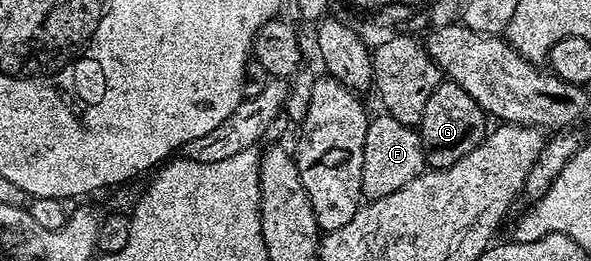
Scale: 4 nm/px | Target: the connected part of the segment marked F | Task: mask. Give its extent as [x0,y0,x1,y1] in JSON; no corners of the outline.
[362,114,427,198]

